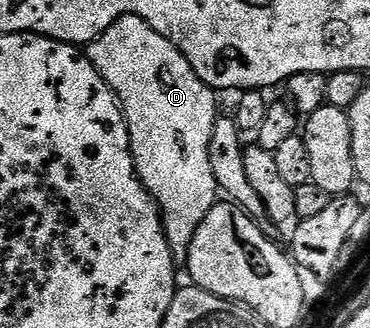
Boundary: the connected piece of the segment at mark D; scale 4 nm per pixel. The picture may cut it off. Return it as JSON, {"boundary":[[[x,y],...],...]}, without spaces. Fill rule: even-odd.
{"boundary":[[[120,16],[99,39],[88,44],[87,55],[118,98],[129,127],[129,145],[133,151],[137,176],[157,201],[174,262],[178,266],[184,265],[189,258],[191,238],[195,238],[195,230],[199,230],[199,222],[203,222],[203,218],[207,218],[209,211],[219,202],[219,189],[215,174],[211,174],[209,153],[211,130],[215,130],[219,115],[218,93],[197,77],[185,55],[174,44],[167,42],[163,34],[156,32],[138,16]]]}

